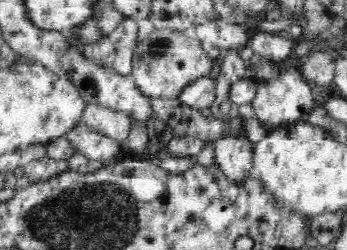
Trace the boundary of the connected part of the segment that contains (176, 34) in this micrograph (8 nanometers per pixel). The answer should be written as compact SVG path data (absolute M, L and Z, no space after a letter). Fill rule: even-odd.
M168 29L154 30L148 37L137 41L132 58L130 78L136 86L152 99L176 99L180 90L192 80L207 76L213 62L207 54L207 46L192 33Z

